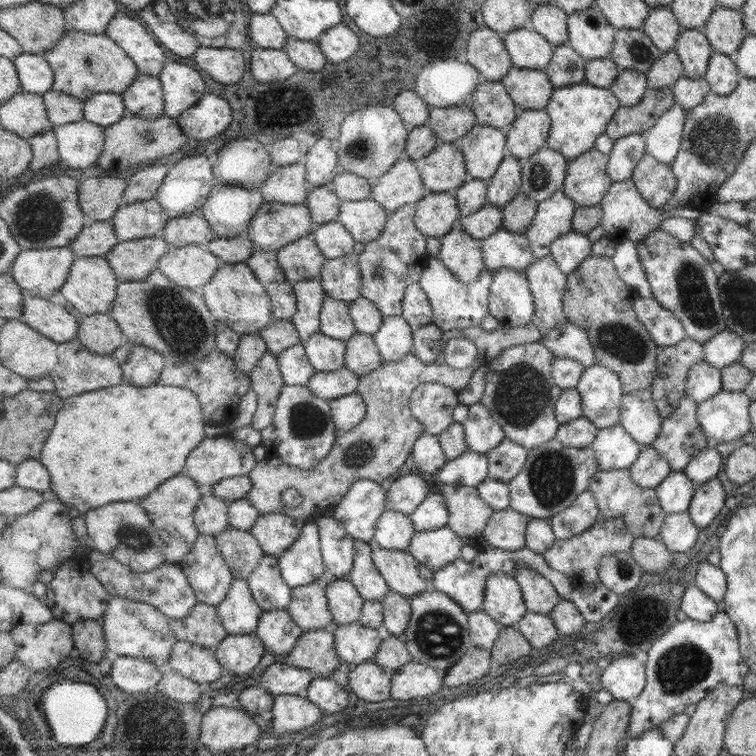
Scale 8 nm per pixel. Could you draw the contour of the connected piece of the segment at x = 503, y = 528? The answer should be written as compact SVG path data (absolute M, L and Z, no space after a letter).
M511 507L495 510L489 519L488 527L484 530L487 544L516 551L526 547L526 532L532 517L525 513L517 512Z

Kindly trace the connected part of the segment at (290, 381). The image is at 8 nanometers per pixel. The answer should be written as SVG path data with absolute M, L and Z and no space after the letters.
M304 343L296 344L277 356L280 361L280 371L287 385L301 384L308 386L316 374L316 368L306 355Z

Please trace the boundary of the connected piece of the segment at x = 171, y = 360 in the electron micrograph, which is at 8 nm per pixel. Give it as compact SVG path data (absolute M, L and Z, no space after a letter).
M159 269L153 271L143 281L120 280L116 302L109 314L120 325L121 331L129 342L153 348L160 352L170 365L197 362L216 350L217 340L215 338L217 338L218 320L213 317L205 299L199 298L194 290L169 280L169 277Z

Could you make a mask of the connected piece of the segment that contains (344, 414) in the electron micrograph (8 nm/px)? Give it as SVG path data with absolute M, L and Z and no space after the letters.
M358 392L336 398L330 404L339 433L353 430L368 414L365 399Z

